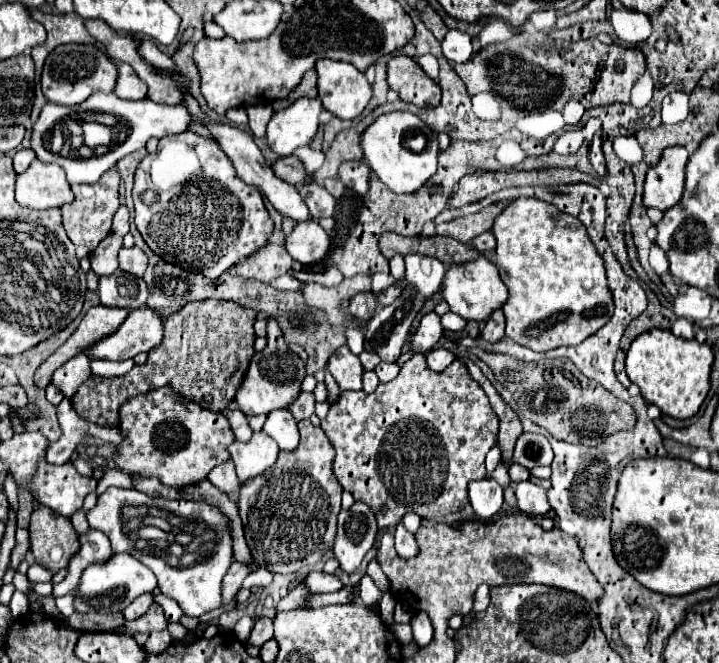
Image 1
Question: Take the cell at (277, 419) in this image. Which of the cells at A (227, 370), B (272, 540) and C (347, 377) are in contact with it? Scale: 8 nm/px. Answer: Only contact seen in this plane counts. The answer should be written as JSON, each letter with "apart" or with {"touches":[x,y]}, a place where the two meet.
{"A":"apart","B":{"touches":[299,440]},"C":"apart"}

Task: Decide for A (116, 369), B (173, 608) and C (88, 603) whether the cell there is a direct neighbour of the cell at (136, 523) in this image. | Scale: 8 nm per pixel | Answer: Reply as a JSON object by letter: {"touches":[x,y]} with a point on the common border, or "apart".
{"A":"apart","B":{"touches":[174,600]},"C":{"touches":[142,563]}}

